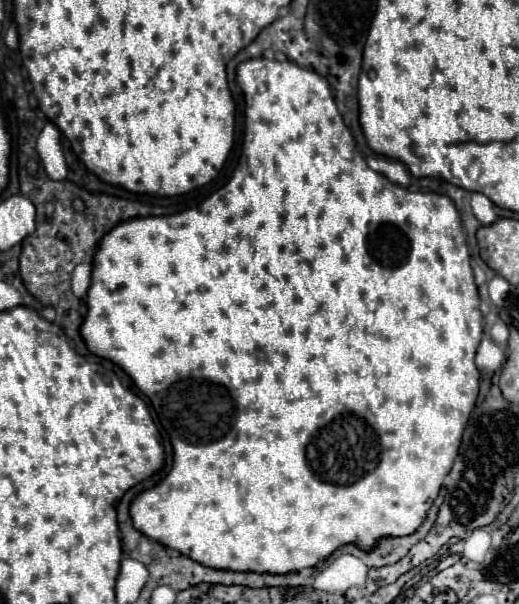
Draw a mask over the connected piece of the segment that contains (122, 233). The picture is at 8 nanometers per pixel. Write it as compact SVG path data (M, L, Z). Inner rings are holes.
M247 59L239 63L237 67L237 83L241 85L245 93L245 139L243 139L243 157L239 159L239 165L231 177L231 181L221 187L217 193L213 193L203 201L203 209L197 207L184 210L177 215L169 217L139 217L129 219L125 223L119 223L119 227L113 227L105 237L103 243L99 243L99 251L95 255L93 263L93 279L87 293L87 317L81 325L81 337L87 343L87 349L103 359L109 359L117 363L133 381L135 385L151 399L155 413L159 417L159 423L167 431L173 443L173 469L171 473L157 483L153 489L143 491L133 503L131 503L131 521L137 531L147 535L149 539L159 541L165 547L177 549L181 555L187 555L189 559L195 559L197 563L203 563L211 569L223 569L223 571L253 571L253 573L269 573L269 575L287 575L295 573L307 567L315 567L319 561L329 559L339 547L353 543L363 551L373 551L377 547L377 541L385 537L407 537L415 533L425 515L425 503L435 501L439 495L439 489L443 485L443 479L451 471L461 445L463 429L469 421L469 415L475 407L477 395L479 395L479 369L475 367L475 353L481 343L483 335L483 315L479 311L479 293L475 285L475 275L471 273L471 257L465 243L465 233L461 225L461 219L453 201L445 195L435 193L411 193L405 191L399 185L391 185L387 177L381 173L375 173L367 161L355 151L355 142L351 130L343 123L343 116L337 111L335 99L331 95L327 79L317 75L315 71L303 69L291 61L275 61L275 59Z

